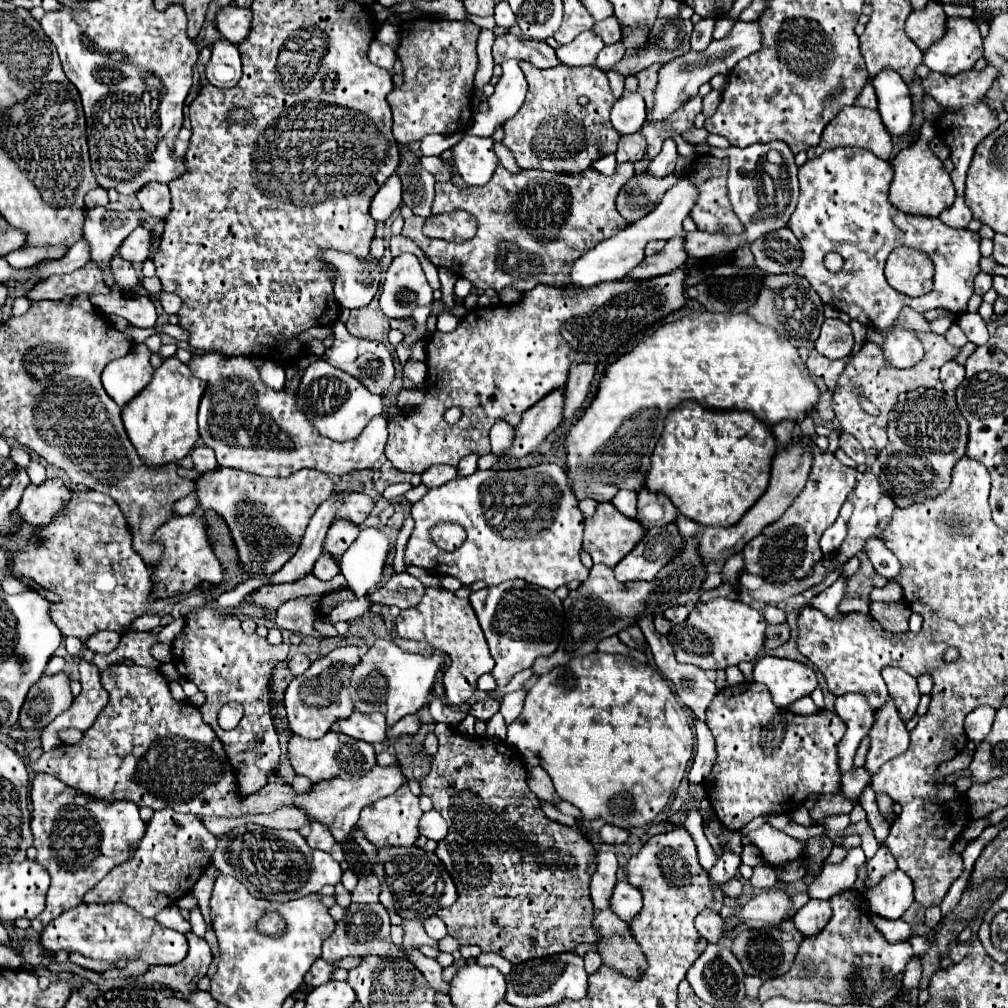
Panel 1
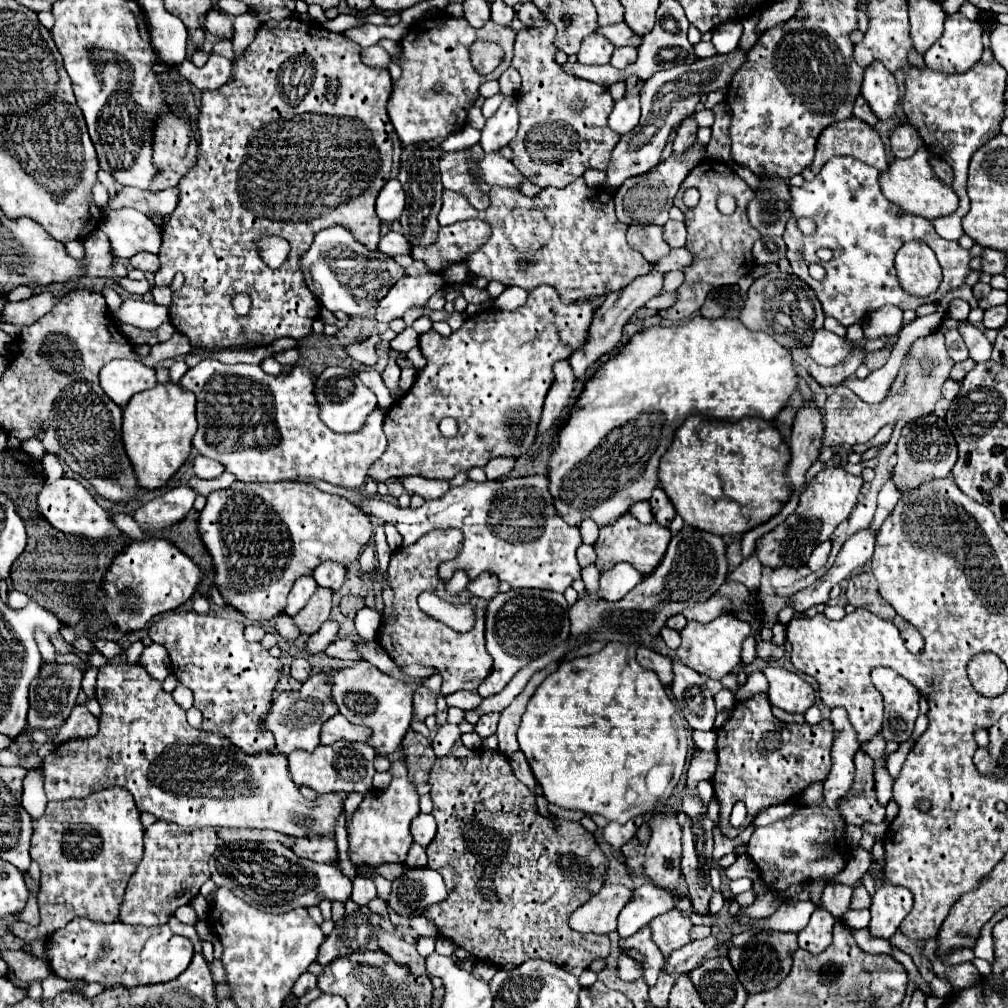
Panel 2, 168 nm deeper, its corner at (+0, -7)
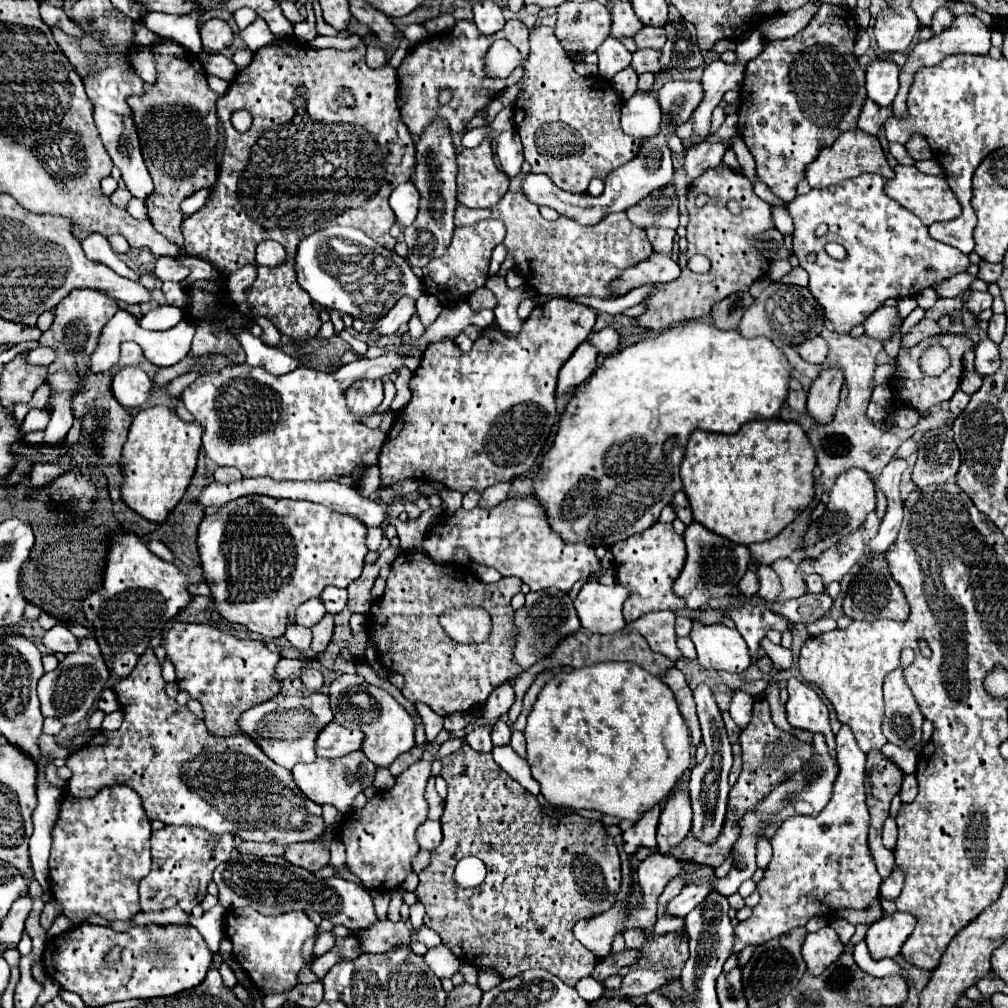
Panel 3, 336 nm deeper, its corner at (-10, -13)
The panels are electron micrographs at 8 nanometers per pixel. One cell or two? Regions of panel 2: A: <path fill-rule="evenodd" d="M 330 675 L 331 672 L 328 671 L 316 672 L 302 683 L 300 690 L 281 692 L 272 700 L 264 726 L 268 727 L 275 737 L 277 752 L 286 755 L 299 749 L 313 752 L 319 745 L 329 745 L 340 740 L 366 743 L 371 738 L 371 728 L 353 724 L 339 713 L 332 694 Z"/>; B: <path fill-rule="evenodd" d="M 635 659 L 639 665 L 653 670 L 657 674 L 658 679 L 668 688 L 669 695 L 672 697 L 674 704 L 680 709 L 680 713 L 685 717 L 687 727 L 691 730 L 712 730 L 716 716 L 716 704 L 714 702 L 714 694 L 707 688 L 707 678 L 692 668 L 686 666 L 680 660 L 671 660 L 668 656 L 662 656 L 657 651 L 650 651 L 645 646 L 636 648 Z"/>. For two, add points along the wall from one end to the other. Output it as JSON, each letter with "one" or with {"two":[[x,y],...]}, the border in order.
{"A":{"two":[[338,713],[333,715],[320,730],[319,740],[321,744]]},"B":{"two":[[672,660],[672,680],[667,687]]}}

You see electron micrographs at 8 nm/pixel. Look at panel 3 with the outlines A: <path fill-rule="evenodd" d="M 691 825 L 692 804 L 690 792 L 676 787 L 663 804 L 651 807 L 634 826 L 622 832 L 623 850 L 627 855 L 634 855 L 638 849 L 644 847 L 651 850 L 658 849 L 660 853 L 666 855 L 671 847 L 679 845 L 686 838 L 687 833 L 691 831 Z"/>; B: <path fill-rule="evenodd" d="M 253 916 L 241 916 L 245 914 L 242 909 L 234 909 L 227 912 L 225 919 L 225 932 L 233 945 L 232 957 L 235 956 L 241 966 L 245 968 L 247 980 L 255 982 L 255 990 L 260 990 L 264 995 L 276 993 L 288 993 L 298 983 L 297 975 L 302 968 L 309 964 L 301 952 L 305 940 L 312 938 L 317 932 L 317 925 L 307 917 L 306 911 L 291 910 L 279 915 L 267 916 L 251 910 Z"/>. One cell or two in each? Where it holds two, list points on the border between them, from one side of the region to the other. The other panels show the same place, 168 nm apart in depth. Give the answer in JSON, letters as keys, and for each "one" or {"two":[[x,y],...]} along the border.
{"A":{"two":[[661,805],[655,833],[657,848]]},"B":"one"}

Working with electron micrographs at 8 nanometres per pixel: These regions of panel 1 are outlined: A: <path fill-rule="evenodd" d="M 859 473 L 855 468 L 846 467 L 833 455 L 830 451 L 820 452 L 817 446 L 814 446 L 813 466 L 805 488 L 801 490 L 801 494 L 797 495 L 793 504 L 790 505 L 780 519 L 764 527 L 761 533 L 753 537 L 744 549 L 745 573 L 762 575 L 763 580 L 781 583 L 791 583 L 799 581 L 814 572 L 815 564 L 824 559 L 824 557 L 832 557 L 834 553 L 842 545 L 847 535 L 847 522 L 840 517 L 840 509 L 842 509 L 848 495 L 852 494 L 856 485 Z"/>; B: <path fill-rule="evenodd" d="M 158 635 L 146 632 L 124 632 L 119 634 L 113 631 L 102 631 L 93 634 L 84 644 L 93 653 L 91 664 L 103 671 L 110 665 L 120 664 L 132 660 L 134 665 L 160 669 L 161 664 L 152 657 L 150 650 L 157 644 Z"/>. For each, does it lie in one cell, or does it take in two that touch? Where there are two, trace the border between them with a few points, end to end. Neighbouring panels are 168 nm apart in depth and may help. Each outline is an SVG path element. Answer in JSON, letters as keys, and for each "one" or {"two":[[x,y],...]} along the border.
{"A":{"two":[[839,515],[822,533],[818,541],[818,547],[824,556]]},"B":{"two":[[121,634],[119,642],[113,650],[105,654],[95,654]]}}

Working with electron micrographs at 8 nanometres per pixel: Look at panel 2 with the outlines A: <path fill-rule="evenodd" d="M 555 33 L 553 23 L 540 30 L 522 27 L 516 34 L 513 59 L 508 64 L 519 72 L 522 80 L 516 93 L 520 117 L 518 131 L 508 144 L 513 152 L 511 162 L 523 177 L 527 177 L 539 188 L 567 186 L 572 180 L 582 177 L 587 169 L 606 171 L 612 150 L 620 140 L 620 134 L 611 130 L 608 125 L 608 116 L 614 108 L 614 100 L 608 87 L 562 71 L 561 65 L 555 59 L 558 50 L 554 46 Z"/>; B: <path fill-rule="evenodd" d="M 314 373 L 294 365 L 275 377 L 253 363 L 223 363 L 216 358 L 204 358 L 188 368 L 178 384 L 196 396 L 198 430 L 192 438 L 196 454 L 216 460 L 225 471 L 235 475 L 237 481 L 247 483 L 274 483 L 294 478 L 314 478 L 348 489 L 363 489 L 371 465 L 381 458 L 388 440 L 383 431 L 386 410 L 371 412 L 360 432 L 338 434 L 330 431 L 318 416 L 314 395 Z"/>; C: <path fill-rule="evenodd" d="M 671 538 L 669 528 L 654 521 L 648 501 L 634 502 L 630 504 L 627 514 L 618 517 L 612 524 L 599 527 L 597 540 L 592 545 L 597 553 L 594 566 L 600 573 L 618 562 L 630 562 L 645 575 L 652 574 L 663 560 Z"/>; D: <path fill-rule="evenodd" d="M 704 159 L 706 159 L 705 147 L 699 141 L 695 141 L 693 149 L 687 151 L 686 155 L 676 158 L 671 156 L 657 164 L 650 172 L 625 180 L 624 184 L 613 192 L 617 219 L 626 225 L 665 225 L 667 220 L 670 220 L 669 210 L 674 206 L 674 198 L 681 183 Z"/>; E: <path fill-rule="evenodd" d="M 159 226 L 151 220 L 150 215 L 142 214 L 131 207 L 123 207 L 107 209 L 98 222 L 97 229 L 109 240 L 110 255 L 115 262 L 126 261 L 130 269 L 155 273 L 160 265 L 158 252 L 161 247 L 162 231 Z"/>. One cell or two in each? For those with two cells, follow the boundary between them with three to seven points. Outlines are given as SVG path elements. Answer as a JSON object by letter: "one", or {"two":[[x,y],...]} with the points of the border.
{"A":"one","B":"one","C":{"two":[[627,513],[630,513],[643,523],[654,521]]},"D":"one","E":{"two":[[157,255],[144,250],[135,253],[125,260]]}}

